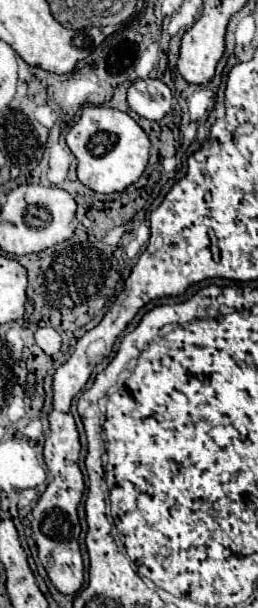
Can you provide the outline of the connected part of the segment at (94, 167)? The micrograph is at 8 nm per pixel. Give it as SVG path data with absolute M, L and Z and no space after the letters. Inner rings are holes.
M85 107L81 119L67 133L67 147L77 159L79 181L95 193L119 193L133 185L149 161L149 137L127 115L109 107Z

